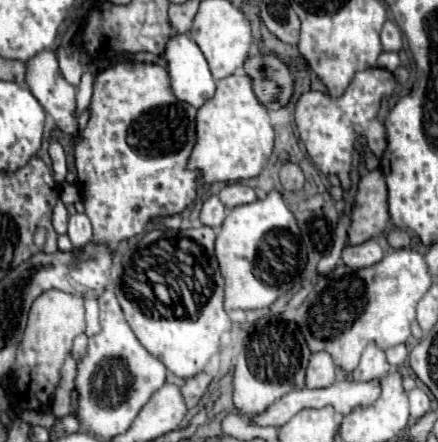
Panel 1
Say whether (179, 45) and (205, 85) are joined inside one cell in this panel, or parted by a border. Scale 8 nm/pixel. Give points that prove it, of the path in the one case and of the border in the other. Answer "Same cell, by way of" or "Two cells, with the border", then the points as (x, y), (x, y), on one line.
Same cell, by way of (188, 69)

